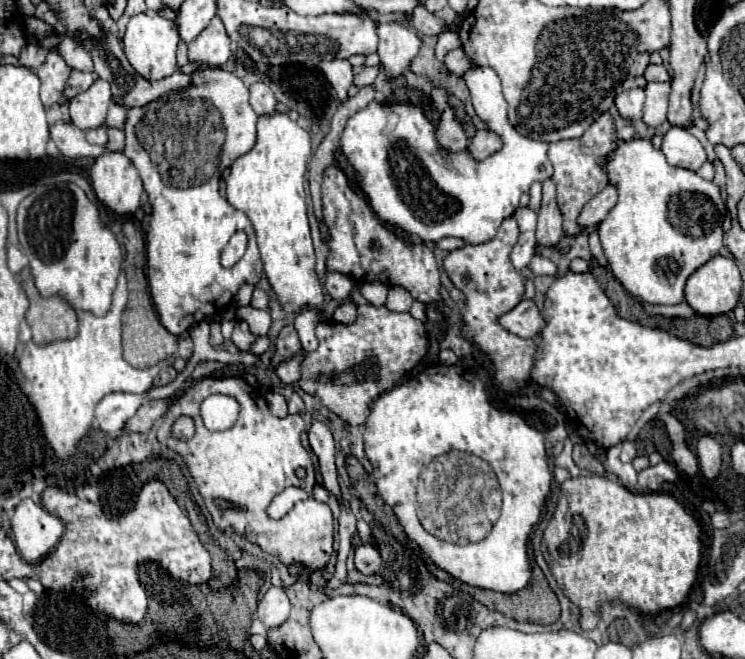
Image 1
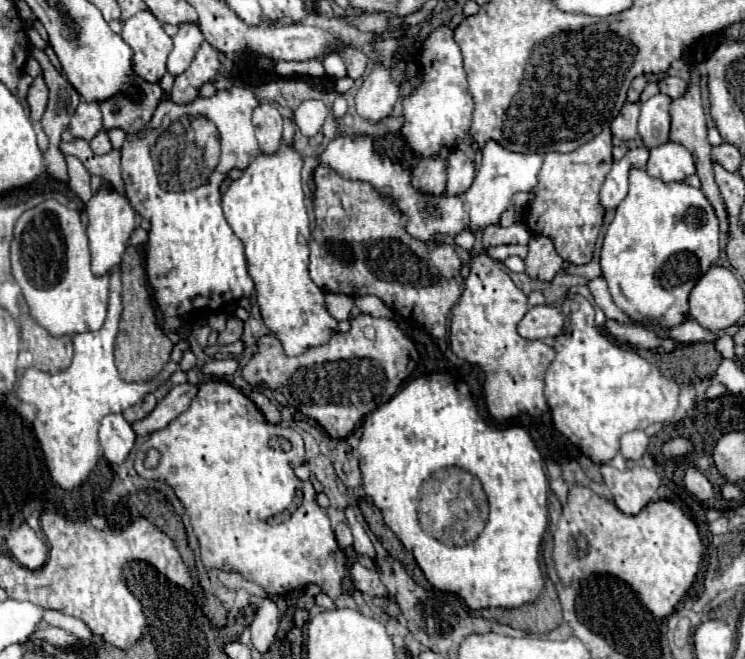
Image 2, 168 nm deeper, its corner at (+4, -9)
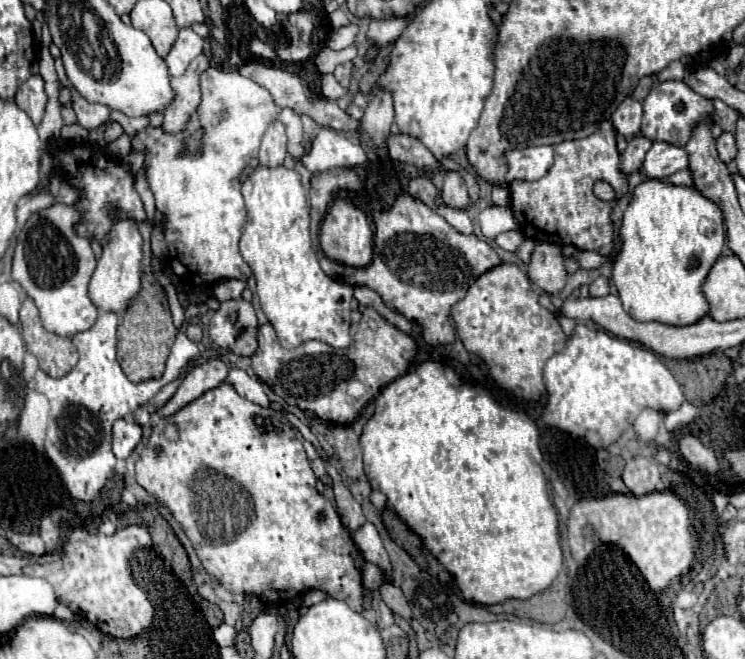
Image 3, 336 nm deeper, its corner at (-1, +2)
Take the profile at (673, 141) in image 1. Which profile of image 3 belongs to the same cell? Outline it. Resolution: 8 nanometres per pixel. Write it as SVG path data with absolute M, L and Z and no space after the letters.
M653 142L643 162L643 174L653 180L663 180L687 168L687 152L667 142Z

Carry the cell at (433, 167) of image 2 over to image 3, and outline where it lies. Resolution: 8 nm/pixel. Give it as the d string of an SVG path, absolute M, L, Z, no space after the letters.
M419 176L419 178L413 178L409 182L409 190L407 190L409 196L415 196L417 200L421 200L423 204L427 204L429 208L435 206L435 196L437 196L437 190L431 182L431 178L427 176Z

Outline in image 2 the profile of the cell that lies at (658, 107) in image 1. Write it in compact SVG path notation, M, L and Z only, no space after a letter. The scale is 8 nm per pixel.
M658 93L650 97L640 107L640 121L638 121L638 133L646 147L656 147L668 141L670 131L670 97L664 93Z

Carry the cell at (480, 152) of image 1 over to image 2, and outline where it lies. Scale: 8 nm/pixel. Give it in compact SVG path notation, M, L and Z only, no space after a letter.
M452 149L448 155L448 183L446 193L458 195L464 193L476 175L476 165L460 149Z

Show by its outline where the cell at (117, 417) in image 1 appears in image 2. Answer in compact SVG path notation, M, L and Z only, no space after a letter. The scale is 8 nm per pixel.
M122 413L106 415L100 423L98 437L100 437L104 457L116 465L120 465L128 457L136 439L130 423L124 419Z

